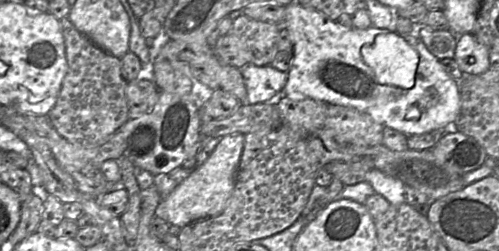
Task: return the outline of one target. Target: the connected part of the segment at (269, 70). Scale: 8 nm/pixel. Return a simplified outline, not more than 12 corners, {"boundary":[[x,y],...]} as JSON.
{"boundary":[[270,65],[241,69],[247,104],[278,104],[288,73]]}

